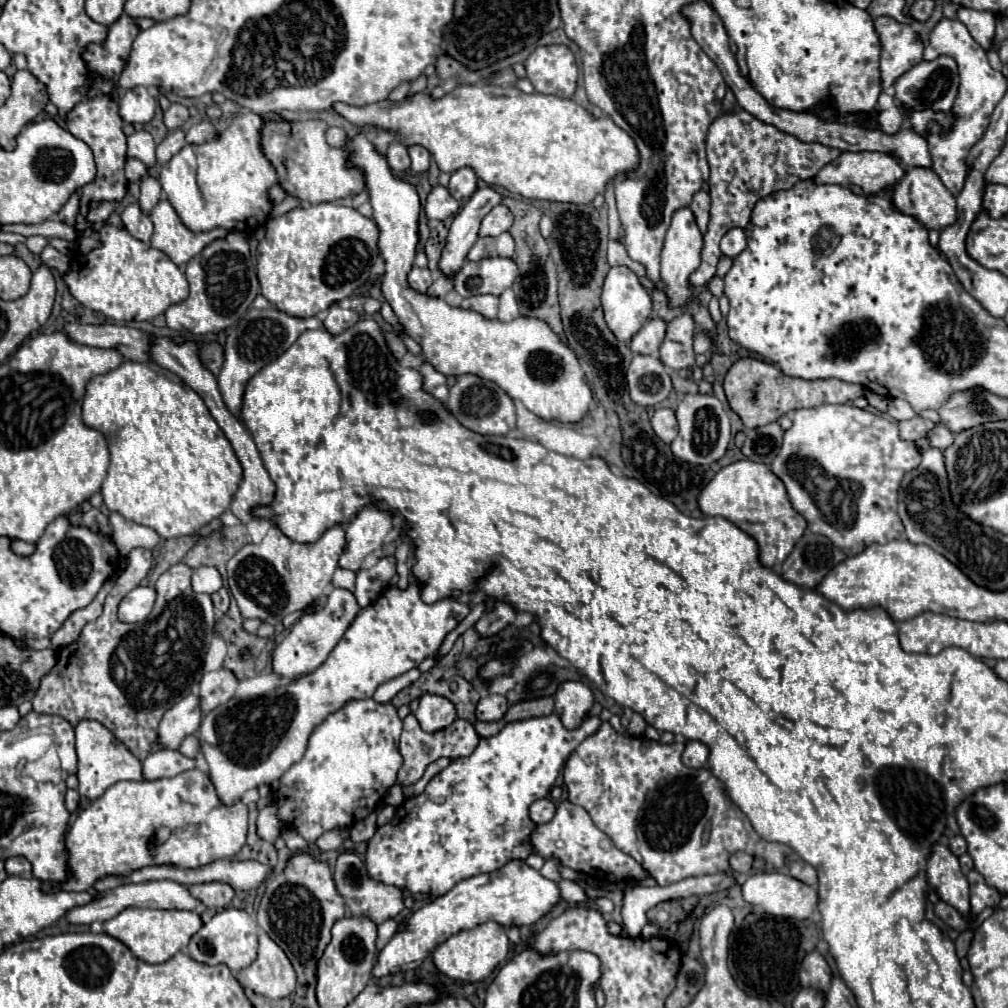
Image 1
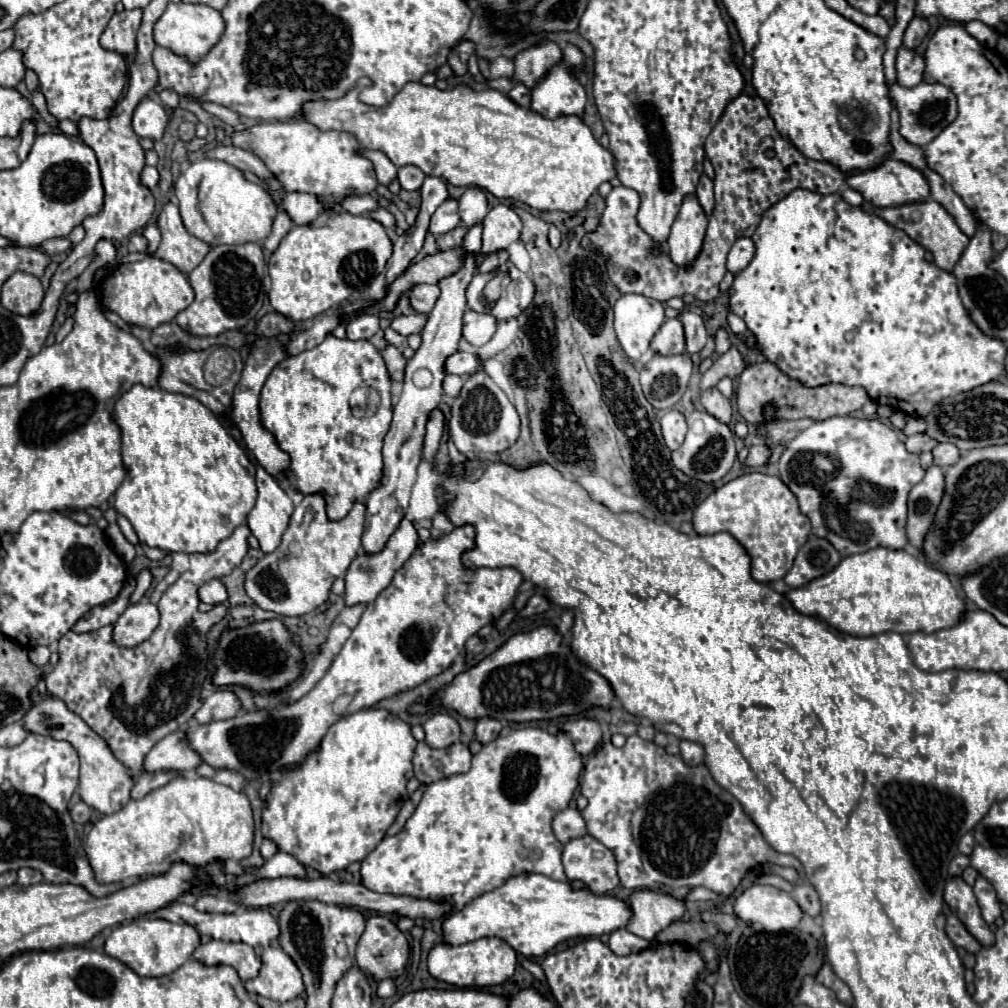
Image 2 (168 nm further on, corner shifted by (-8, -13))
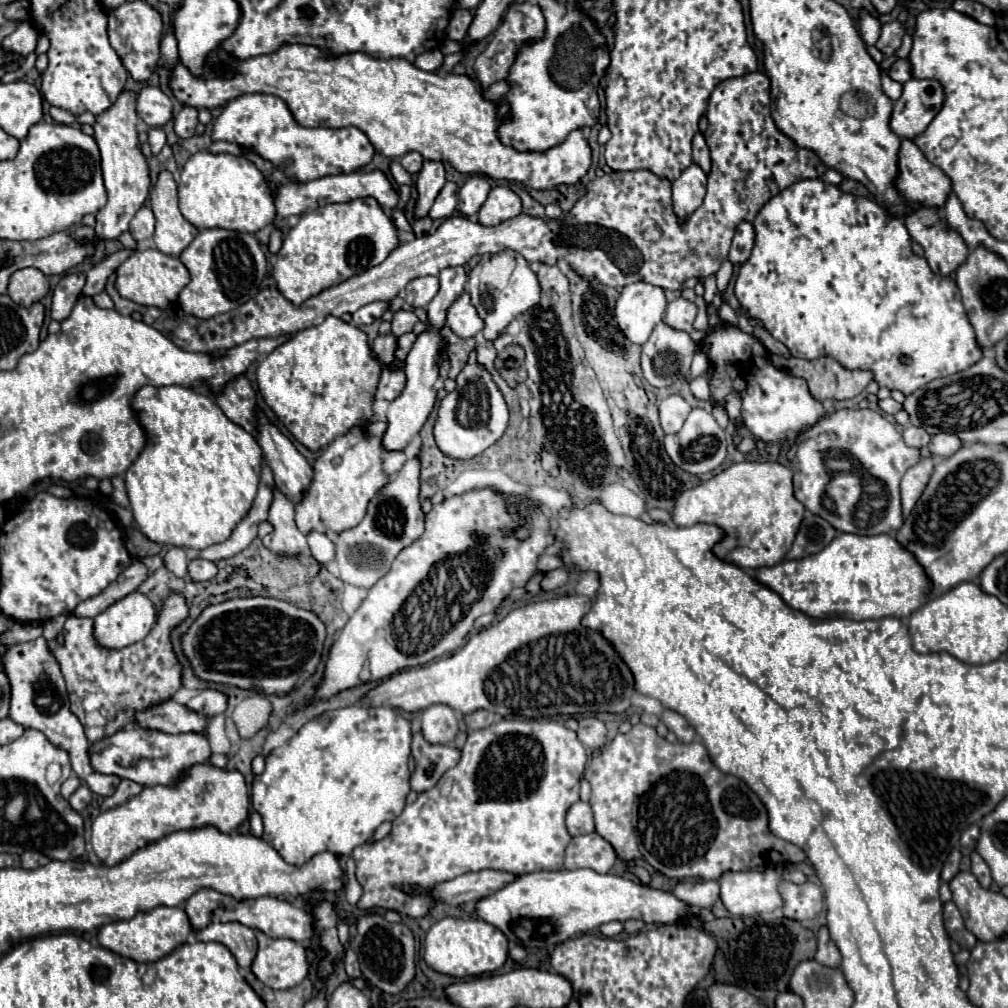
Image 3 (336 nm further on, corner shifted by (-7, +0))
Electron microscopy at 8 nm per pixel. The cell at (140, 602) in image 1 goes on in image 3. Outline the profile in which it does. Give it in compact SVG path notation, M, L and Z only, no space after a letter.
M134 591L94 619L94 637L102 647L122 649L144 639L154 623L154 603L144 593Z

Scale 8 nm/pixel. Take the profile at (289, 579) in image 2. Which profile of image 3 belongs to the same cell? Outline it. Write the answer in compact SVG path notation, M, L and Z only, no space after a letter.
M372 421L366 427L370 437L364 437L362 429L356 427L350 433L334 439L320 453L320 457L314 463L314 477L310 487L304 491L302 499L294 501L296 527L300 533L308 535L312 531L332 531L334 535L338 535L340 531L356 527L360 519L364 519L370 499L390 481L390 475L400 471L400 467L406 461L404 451L386 451L382 447L384 429L386 423Z

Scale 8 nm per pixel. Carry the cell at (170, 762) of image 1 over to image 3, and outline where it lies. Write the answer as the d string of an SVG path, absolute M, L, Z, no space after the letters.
M124 779L124 781L118 785L116 793L102 803L102 809L112 809L112 807L116 807L116 805L122 805L124 801L128 801L128 799L134 797L134 795L138 795L140 791L142 791L142 785L140 785L140 783L130 781L130 779Z

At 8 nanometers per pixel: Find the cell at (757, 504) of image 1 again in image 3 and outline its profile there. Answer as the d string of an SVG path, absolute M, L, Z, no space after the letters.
M744 461L744 463L734 463L728 469L724 469L722 473L714 475L712 479L696 485L694 489L684 491L676 499L676 507L674 507L672 515L674 515L674 523L682 525L682 527L696 525L696 523L714 523L714 525L722 527L728 537L714 547L714 553L720 559L730 561L742 569L758 569L758 567L772 567L772 565L778 565L784 561L786 553L792 547L796 531L802 523L804 511L806 511L804 505L792 493L792 471L788 467L784 467L780 463Z

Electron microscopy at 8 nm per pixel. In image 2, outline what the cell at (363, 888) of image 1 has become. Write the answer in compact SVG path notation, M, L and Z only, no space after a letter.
M371 916L355 950L355 962L377 982L403 974L409 960L409 942L385 916Z

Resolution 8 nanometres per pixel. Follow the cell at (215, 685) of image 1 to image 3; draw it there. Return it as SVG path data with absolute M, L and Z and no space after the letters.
M204 689L196 697L192 697L186 703L186 707L190 711L198 711L198 713L204 713L208 717L214 717L214 715L226 711L226 707L228 707L228 695L224 695L218 689Z

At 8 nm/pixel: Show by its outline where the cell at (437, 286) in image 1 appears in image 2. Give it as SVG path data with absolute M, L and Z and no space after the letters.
M411 314L411 316L397 316L393 322L391 322L391 328L395 332L399 332L401 336L409 336L409 334L419 334L421 328L425 326L425 320L427 320L427 314Z

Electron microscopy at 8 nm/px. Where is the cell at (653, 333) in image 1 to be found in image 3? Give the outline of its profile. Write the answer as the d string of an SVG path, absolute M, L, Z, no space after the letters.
M680 297L680 299L674 299L672 303L668 303L664 323L668 323L672 329L692 333L694 331L692 329L694 317L696 317L696 305Z

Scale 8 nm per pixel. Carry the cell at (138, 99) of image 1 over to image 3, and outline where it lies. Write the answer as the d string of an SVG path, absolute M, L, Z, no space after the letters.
M146 85L138 93L136 113L146 125L162 127L166 121L172 119L172 101L160 87Z

